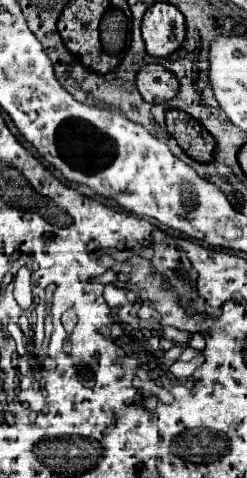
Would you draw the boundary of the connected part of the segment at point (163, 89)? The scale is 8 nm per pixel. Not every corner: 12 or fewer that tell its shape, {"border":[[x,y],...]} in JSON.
{"border":[[157,63],[137,71],[135,85],[149,103],[179,91],[175,75]]}

